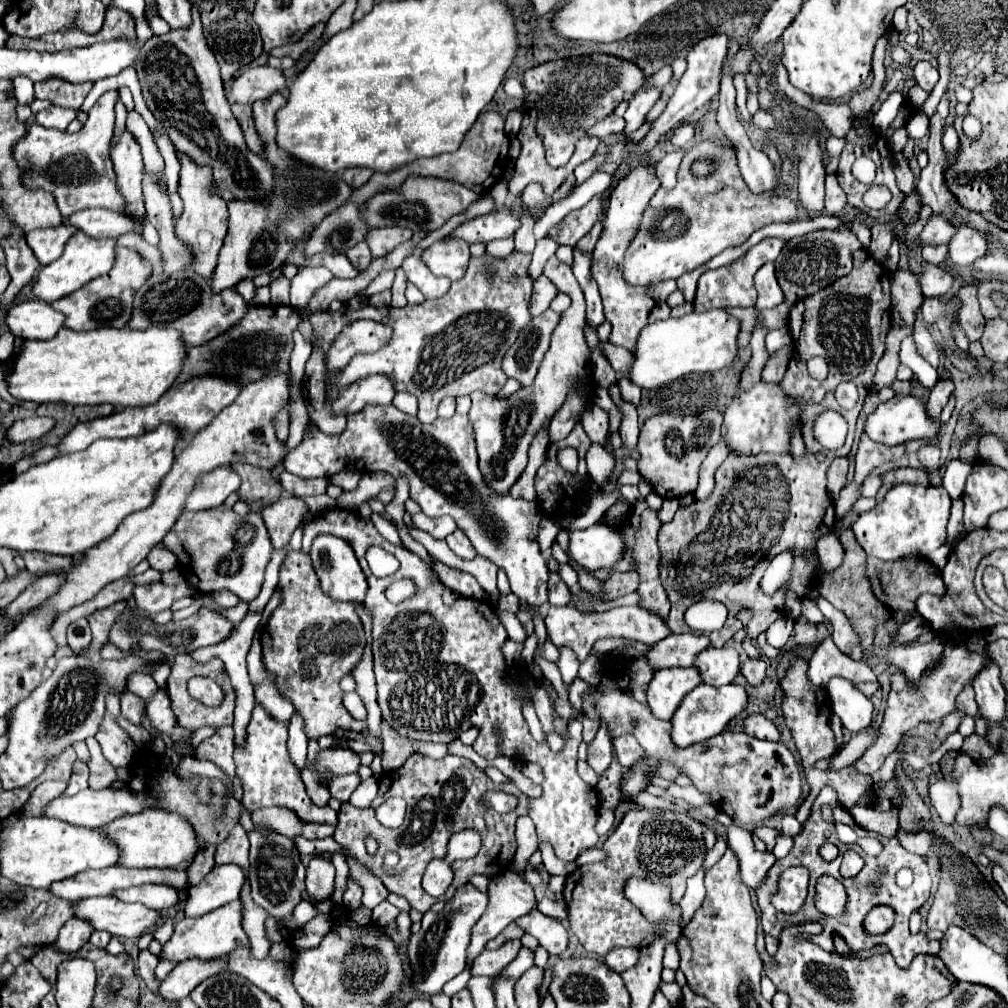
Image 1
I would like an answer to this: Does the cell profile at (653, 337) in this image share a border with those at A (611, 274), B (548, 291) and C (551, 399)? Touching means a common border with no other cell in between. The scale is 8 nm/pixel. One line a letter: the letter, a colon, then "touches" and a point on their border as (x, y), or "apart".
A: touches (636, 336)
B: apart
C: apart

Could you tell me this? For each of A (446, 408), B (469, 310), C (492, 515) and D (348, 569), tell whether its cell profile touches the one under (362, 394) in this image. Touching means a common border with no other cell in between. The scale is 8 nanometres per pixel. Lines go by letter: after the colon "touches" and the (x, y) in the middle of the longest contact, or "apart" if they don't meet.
A: apart
B: touches (370, 376)
C: touches (367, 406)
D: apart

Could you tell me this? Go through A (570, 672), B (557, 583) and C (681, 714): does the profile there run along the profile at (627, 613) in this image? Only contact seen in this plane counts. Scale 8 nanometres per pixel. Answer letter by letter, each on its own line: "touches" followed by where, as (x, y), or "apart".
A: touches (572, 650)
B: touches (557, 605)
C: apart

